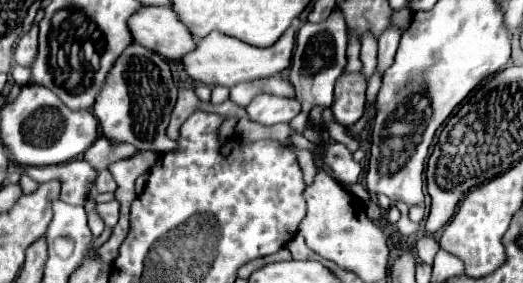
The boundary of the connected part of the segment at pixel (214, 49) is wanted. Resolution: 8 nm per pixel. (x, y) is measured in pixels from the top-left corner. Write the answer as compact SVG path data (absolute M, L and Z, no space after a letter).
M297 19L281 37L277 43L273 43L271 47L259 49L253 45L247 45L243 41L237 41L235 37L223 35L223 33L209 33L207 37L197 41L197 47L193 51L189 51L181 63L187 71L187 75L195 81L201 81L205 85L225 85L225 87L233 87L237 83L243 81L255 81L255 79L265 79L265 77L273 77L279 75L283 69L287 69L291 65L291 53L293 53L293 45L295 45L295 33L301 27L301 19Z

